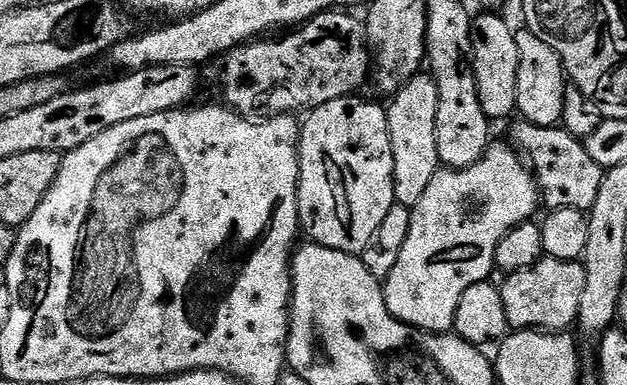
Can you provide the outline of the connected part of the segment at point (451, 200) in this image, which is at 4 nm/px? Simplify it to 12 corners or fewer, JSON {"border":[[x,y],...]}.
{"border":[[506,142],[440,169],[383,283],[394,319],[447,333],[539,187]]}

